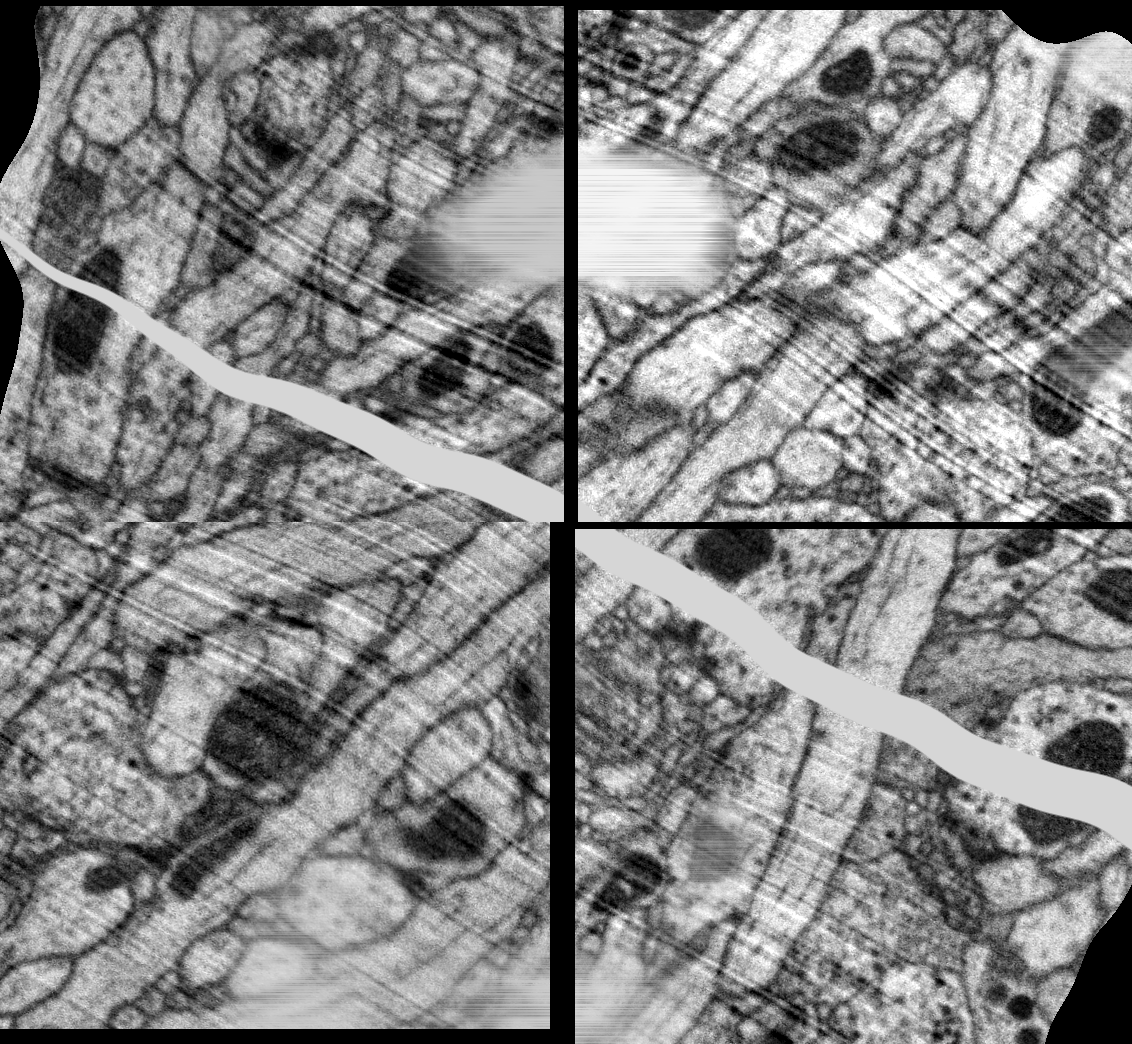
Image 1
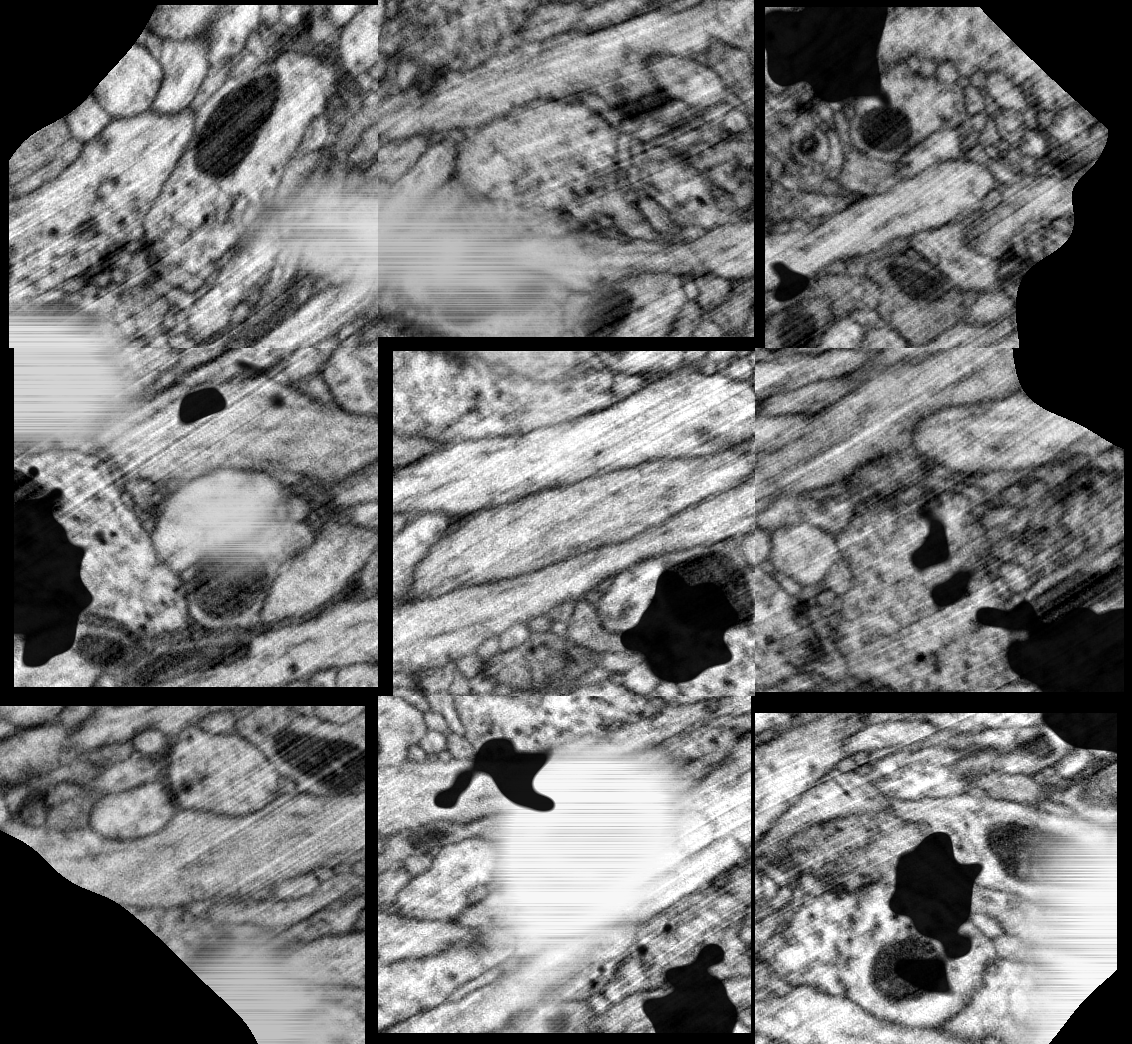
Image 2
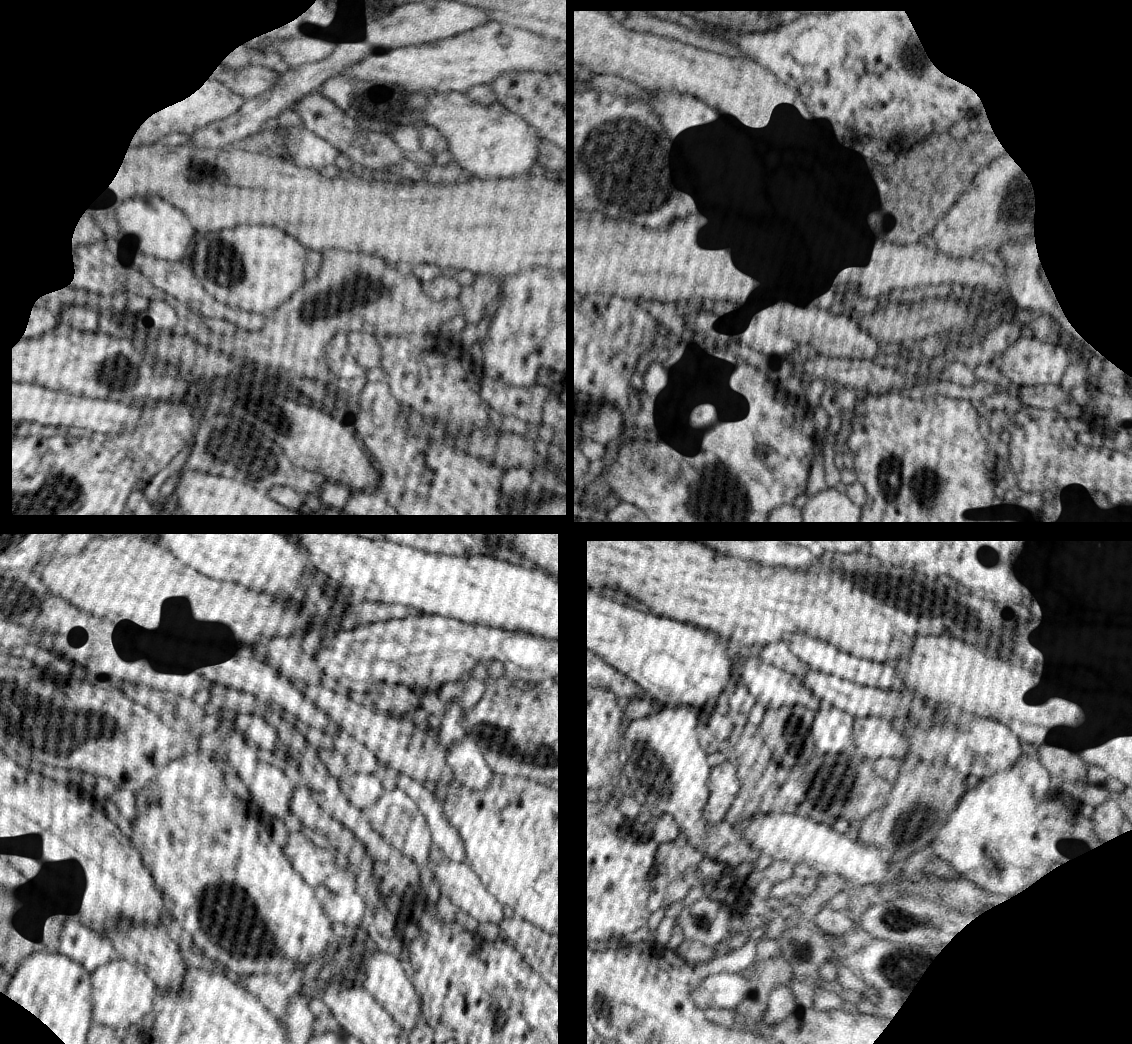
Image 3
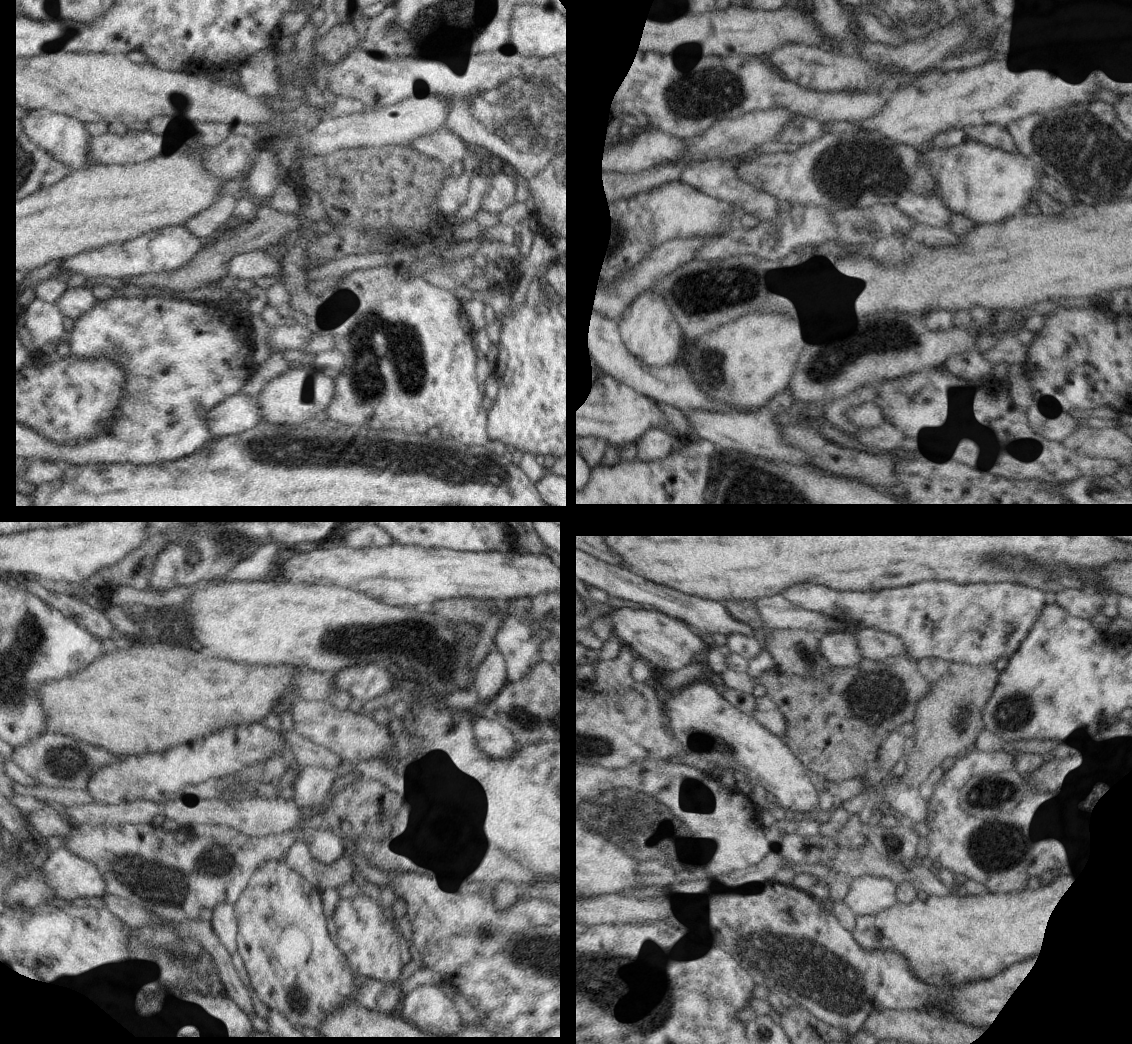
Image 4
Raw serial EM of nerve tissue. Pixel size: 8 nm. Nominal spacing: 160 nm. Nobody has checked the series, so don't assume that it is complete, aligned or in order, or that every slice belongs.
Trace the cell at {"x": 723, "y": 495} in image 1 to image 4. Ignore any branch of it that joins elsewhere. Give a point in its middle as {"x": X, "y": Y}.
{"x": 235, "y": 415}

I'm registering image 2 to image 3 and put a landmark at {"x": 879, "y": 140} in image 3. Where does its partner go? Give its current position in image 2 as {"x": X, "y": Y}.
{"x": 870, "y": 886}

